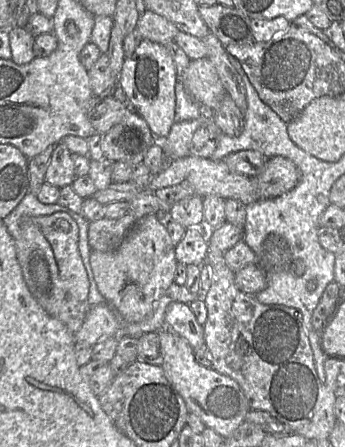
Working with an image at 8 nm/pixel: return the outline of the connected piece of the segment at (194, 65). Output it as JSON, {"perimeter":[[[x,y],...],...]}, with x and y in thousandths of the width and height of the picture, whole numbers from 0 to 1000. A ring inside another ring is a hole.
{"perimeter":[[[600,130],[554,132],[525,183],[554,217],[603,244],[626,244],[655,213],[623,150]]]}

